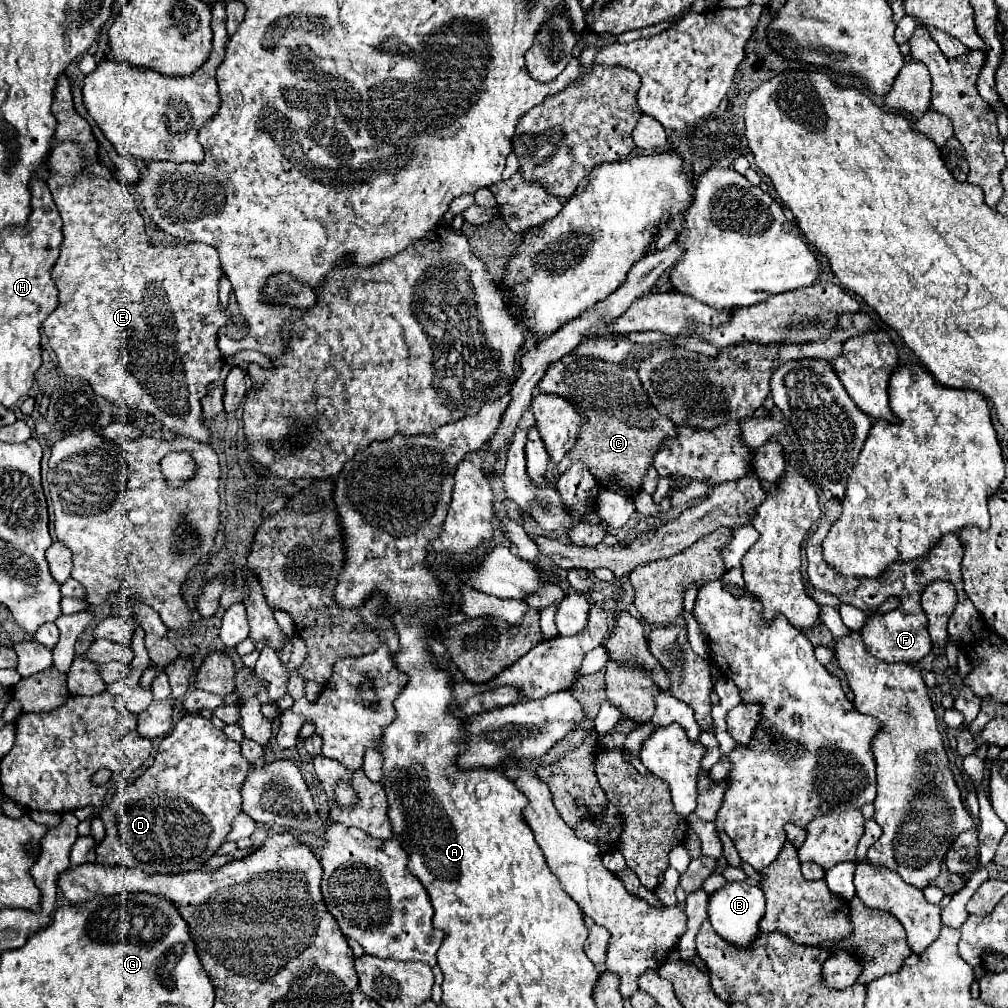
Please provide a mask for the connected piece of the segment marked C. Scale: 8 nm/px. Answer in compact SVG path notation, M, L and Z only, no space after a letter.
M569 353L561 357L561 361L549 365L545 377L539 381L539 391L541 393L553 393L563 399L567 399L577 413L583 417L583 425L579 431L577 445L571 449L569 457L565 457L557 467L559 473L563 473L573 461L585 461L589 465L589 471L593 477L599 481L601 487L605 489L615 489L621 495L633 497L641 489L641 481L647 473L647 469L653 463L653 455L661 447L661 443L675 433L675 425L669 417L663 417L657 413L657 409L651 405L647 391L643 389L639 375L633 365L627 365L625 361L621 363L607 363L597 357L583 357L577 353Z

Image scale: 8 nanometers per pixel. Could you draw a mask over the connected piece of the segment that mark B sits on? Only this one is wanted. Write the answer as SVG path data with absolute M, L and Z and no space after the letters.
M727 881L721 889L717 889L709 897L707 913L709 913L709 923L721 937L725 937L725 941L733 941L733 945L747 947L749 943L753 943L753 937L757 937L759 933L757 925L765 913L765 897L757 885L749 885L745 881L743 883Z

